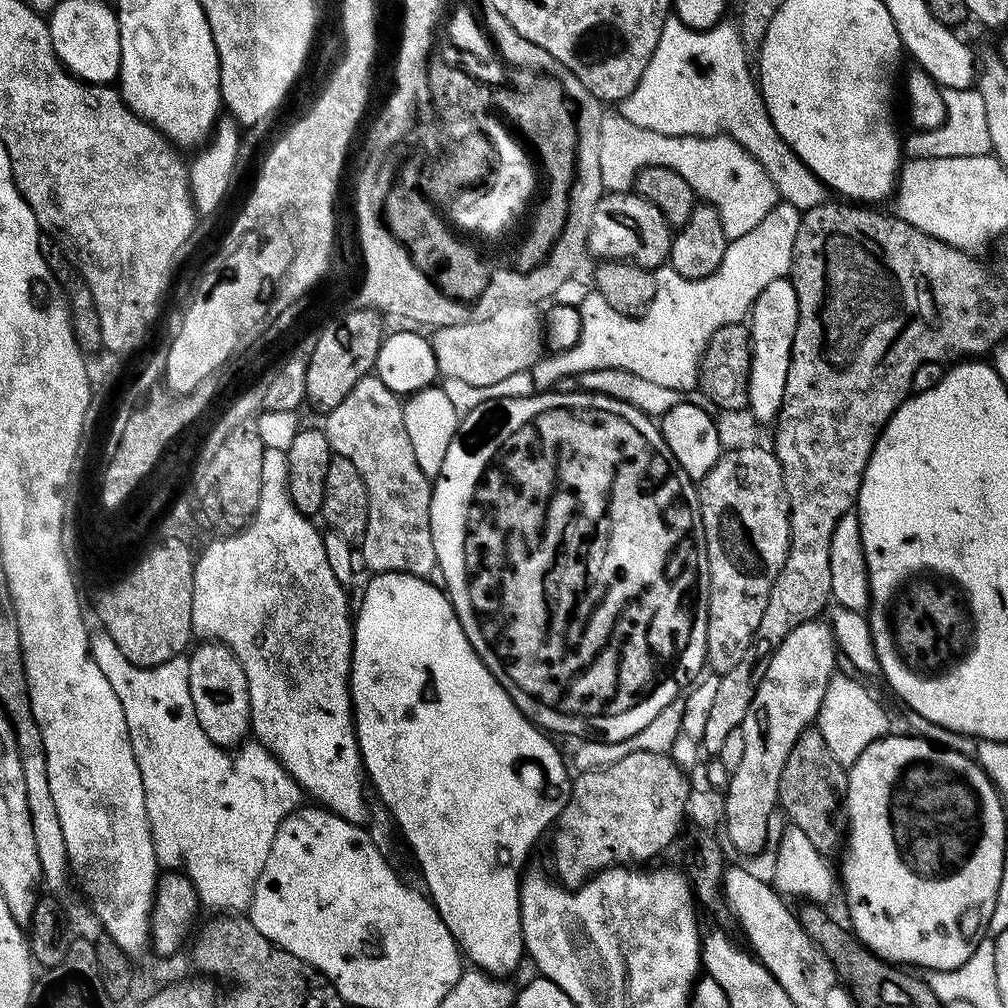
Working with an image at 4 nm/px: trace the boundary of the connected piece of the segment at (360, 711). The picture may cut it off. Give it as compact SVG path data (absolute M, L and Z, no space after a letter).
M381 572L371 577L368 589L360 600L360 612L354 616L352 633L352 671L350 673L350 691L352 693L352 715L356 726L356 741L360 747L360 760L364 763L367 783L380 795L382 803L388 807L394 823L400 827L424 880L428 883L426 895L429 900L439 901L440 891L444 888L442 915L450 934L456 940L456 946L465 957L473 960L477 969L493 976L507 977L520 964L520 956L525 955L522 926L519 914L519 890L524 863L536 844L536 839L547 833L559 821L562 810L568 804L572 793L573 777L569 765L564 765L564 756L556 749L555 739L541 730L506 694L506 690L490 674L474 646L466 638L460 625L458 614L443 587L435 588L431 579L411 576L405 572Z

